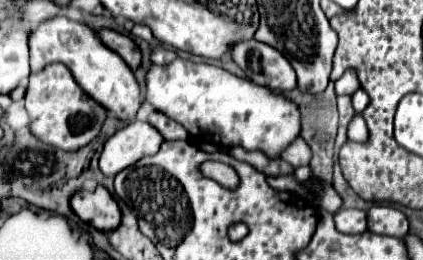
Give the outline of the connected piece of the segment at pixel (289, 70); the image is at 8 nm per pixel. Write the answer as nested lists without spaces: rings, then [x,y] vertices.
[[[255,39],[237,41],[231,45],[231,57],[245,71],[245,75],[259,85],[279,91],[291,91],[297,87],[295,71],[289,61],[267,43]]]

